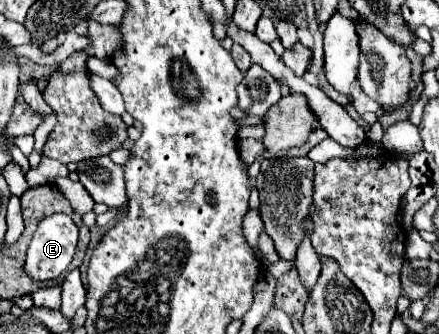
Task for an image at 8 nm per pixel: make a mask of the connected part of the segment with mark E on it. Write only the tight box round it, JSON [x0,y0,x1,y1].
[23,213,79,281]

